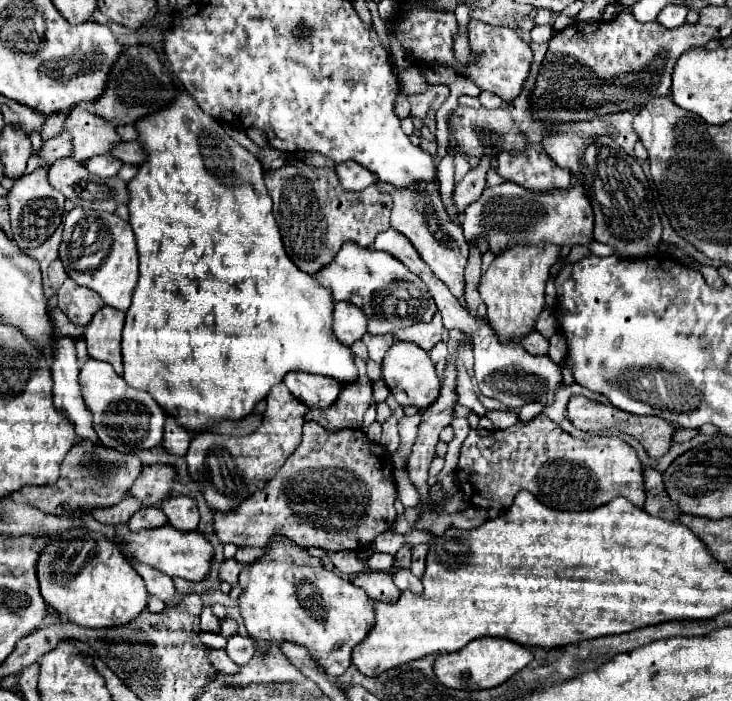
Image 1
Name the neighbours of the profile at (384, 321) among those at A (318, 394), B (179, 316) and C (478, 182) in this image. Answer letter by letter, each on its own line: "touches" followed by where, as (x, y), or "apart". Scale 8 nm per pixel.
A: apart
B: touches (324, 287)
C: apart

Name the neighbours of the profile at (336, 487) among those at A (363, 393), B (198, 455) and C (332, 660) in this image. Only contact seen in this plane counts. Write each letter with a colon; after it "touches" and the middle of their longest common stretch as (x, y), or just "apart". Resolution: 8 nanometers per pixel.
A: touches (329, 428)
B: touches (267, 480)
C: touches (288, 538)

